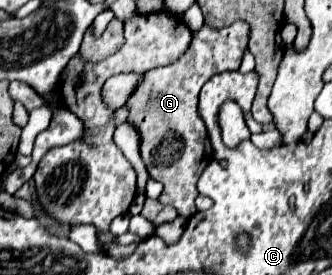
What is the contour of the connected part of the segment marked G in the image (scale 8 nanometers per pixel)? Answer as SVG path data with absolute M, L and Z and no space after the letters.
M243 20L225 28L203 24L193 32L191 46L185 50L185 54L173 64L149 70L145 80L127 102L131 110L129 122L135 124L141 134L141 158L147 172L165 188L159 202L171 204L183 218L191 218L197 212L197 180L205 166L213 160L209 134L203 118L197 112L199 92L215 74L239 69L248 42L249 24Z

